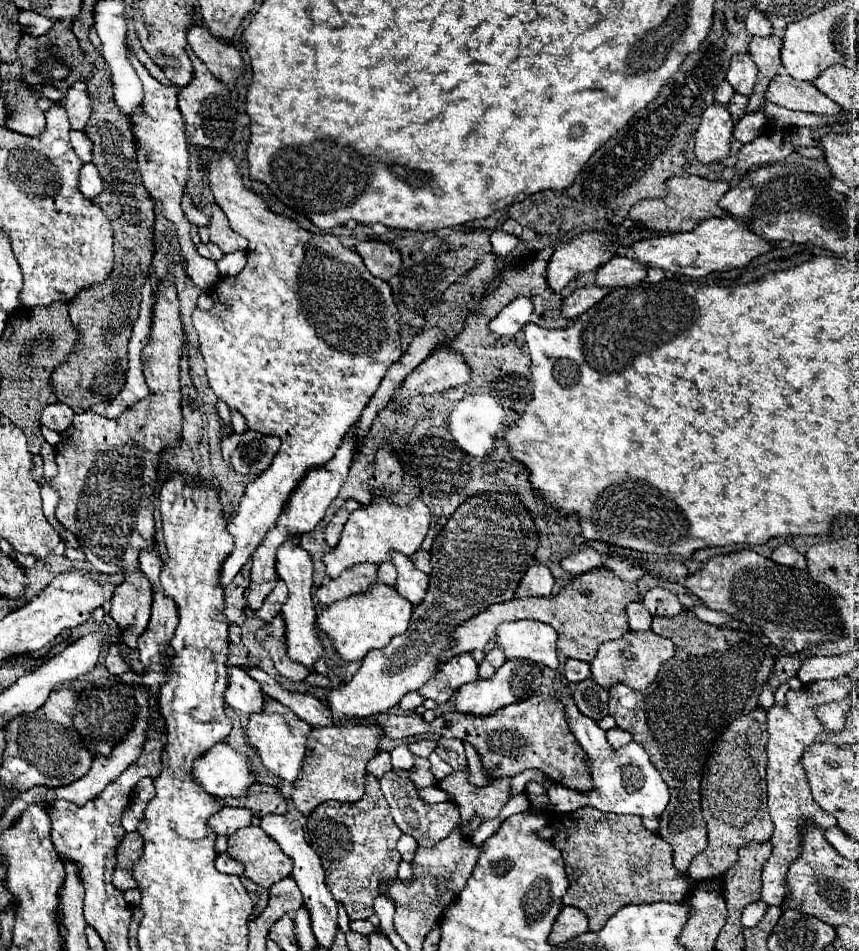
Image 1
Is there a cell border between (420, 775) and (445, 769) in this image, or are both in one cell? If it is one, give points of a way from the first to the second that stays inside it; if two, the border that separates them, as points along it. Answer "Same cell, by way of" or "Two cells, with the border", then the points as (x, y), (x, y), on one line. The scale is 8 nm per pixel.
Two cells, with the border (427, 758), (427, 760), (429, 761), (430, 771), (432, 772), (432, 775), (434, 775), (434, 777), (437, 779), (437, 781)

